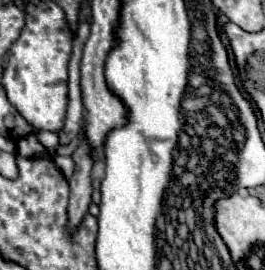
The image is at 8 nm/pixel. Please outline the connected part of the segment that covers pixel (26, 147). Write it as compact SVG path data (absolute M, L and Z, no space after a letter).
M33 133L17 141L17 155L29 159L29 157L37 157L41 153L45 153L45 147L37 141L37 137Z

